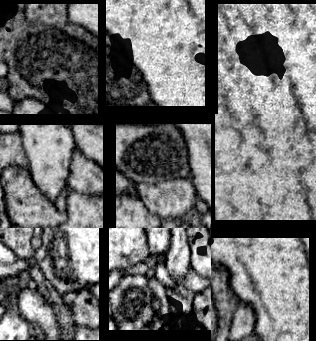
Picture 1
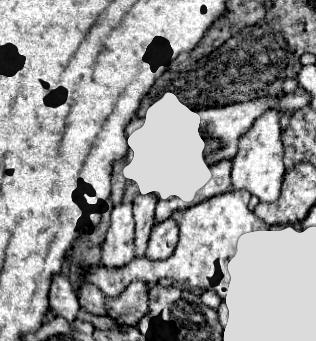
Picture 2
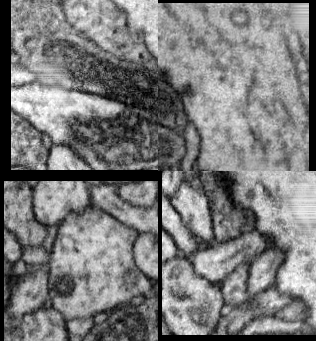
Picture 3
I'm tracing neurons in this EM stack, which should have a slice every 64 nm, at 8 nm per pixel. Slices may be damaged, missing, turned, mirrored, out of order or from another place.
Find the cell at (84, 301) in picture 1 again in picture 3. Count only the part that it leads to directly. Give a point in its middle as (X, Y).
(78, 328)

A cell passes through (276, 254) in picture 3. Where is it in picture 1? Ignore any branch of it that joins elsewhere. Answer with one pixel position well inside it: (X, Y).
(244, 322)

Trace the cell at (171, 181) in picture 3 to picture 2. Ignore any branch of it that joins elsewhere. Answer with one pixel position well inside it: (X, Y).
(143, 205)

